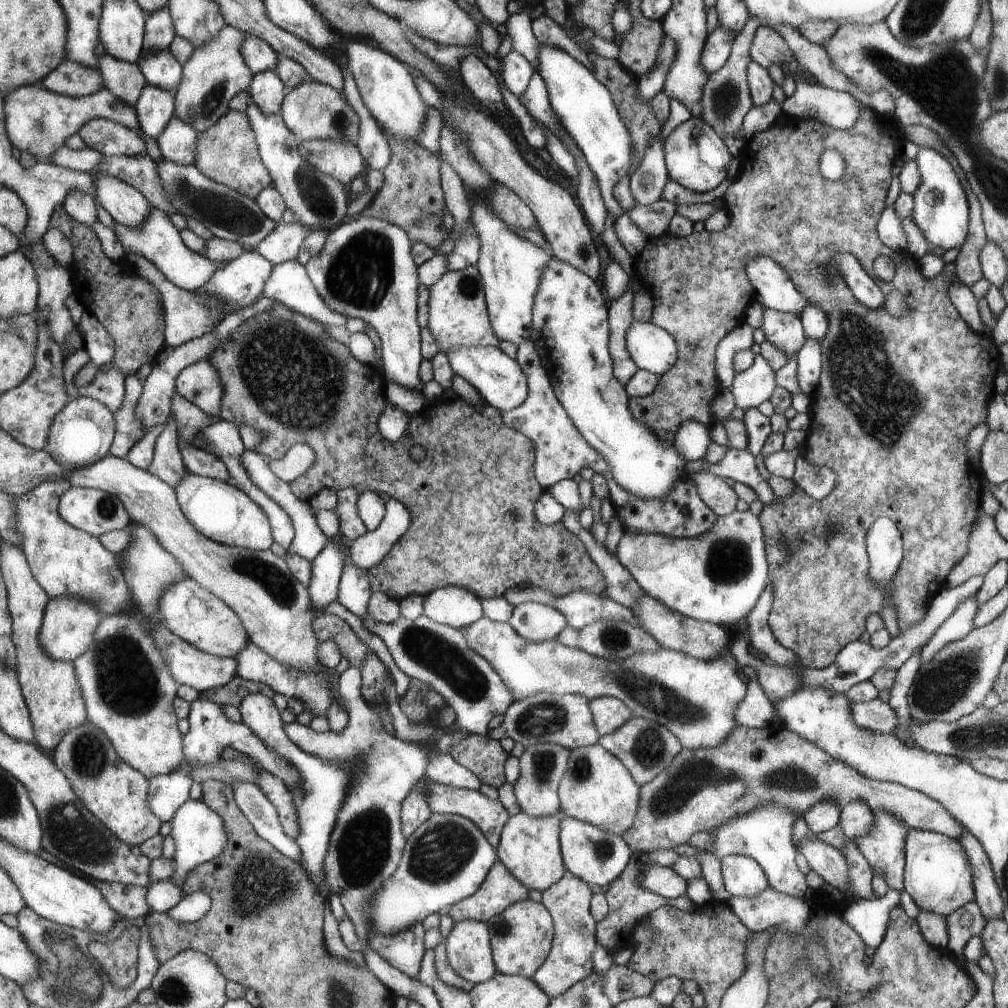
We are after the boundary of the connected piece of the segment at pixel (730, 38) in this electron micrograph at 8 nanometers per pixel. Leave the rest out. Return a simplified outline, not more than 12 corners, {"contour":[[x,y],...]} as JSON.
{"contour":[[718,24],[704,44],[700,68],[710,75],[730,59],[735,38]]}

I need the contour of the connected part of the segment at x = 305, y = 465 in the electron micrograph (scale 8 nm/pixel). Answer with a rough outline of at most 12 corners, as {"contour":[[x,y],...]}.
{"contour":[[294,444],[284,458],[268,460],[275,476],[289,484],[314,464],[316,450]]}

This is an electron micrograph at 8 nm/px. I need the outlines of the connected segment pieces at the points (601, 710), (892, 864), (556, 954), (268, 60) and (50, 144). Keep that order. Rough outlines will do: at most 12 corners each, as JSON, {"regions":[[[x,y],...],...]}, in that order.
{"regions":[[[593,699],[600,736],[615,732],[634,715],[622,700]],[[886,810],[852,840],[890,888],[904,891],[911,826]],[[569,871],[543,892],[551,955],[533,980],[551,999],[591,976],[598,922]],[[244,38],[242,54],[253,74],[274,70],[280,57],[266,40]],[[39,84],[8,92],[11,140],[52,160],[88,122],[110,118],[144,138],[135,108],[107,87],[84,97]]]}

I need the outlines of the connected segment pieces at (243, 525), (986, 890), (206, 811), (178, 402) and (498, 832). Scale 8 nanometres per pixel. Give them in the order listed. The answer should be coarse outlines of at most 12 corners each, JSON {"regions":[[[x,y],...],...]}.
{"regions":[[[188,472],[175,487],[195,530],[256,551],[274,540],[242,489]],[[970,832],[957,839],[975,869],[975,901],[987,920],[1004,918],[1007,901],[991,858]],[[189,799],[171,820],[170,880],[182,888],[227,847],[223,818]],[[175,392],[178,440],[194,446],[198,430],[219,420]],[[420,780],[432,813],[467,817],[498,850],[511,819],[498,798]]]}

